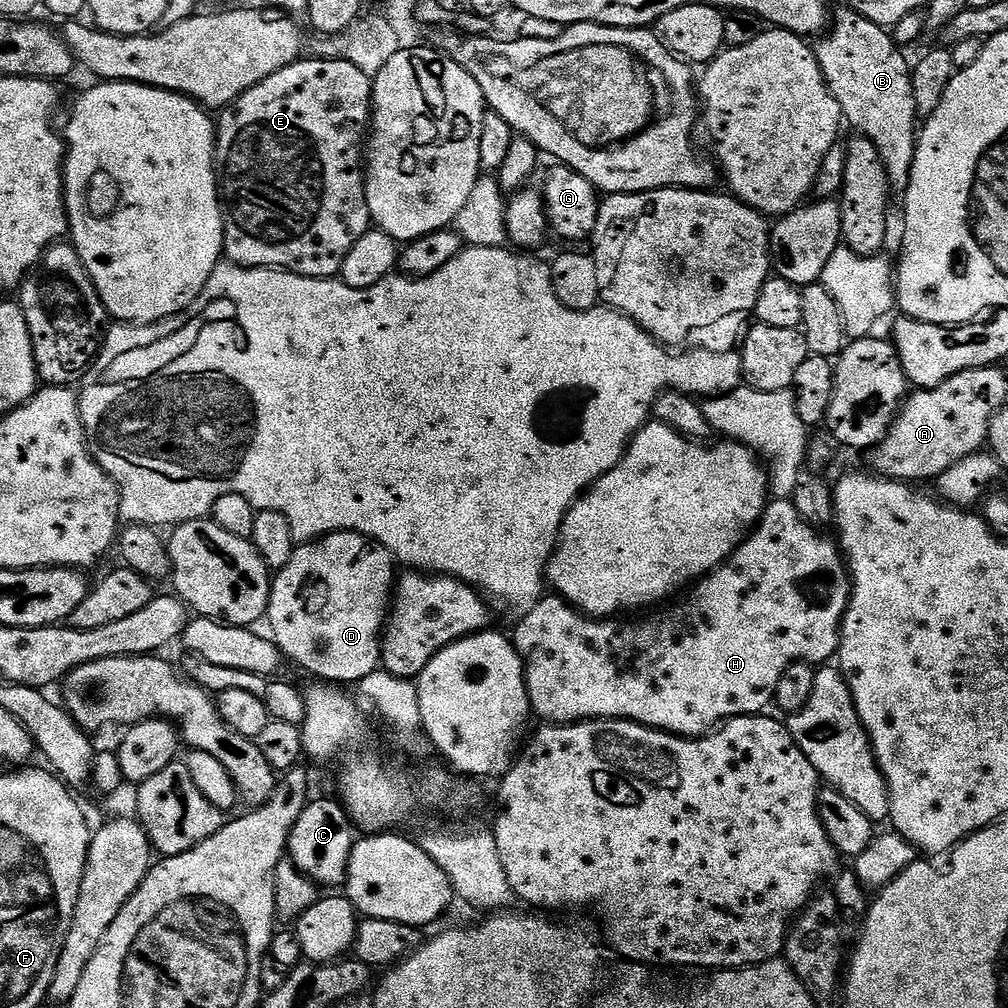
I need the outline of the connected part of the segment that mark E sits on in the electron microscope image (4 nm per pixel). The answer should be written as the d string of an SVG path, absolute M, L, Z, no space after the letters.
M301 58L295 64L286 66L270 74L262 82L246 90L227 108L219 113L216 124L216 174L220 189L220 203L224 210L224 256L227 263L243 268L283 268L299 276L309 276L327 280L340 276L346 262L346 254L354 250L354 242L362 238L373 227L372 215L364 193L364 174L362 161L366 156L366 137L370 132L372 115L373 77L367 76L358 66L345 60L325 60L323 58Z

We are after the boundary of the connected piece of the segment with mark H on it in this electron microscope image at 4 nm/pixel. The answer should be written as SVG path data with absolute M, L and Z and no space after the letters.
M773 499L771 503L765 507L764 514L760 518L759 524L752 529L750 535L745 539L744 543L736 549L736 553L732 555L731 560L726 564L720 565L716 571L711 572L709 576L705 576L703 580L699 581L687 593L688 601L685 604L680 604L677 608L668 608L665 612L657 614L653 620L636 620L633 624L619 624L619 619L616 618L589 618L582 612L576 611L571 604L567 604L566 601L560 599L555 594L545 595L538 603L534 606L534 610L523 613L519 617L520 625L516 628L516 636L514 635L514 643L516 649L520 652L520 657L524 659L526 665L526 675L528 677L528 697L532 703L533 713L538 717L541 716L541 721L549 724L578 724L581 720L632 720L636 724L641 724L647 728L657 728L660 732L670 732L674 736L686 736L689 738L699 738L715 729L717 725L726 720L733 720L736 716L754 716L765 711L764 708L767 704L771 705L776 699L776 691L778 690L778 678L782 678L782 674L786 674L786 670L792 664L806 663L813 666L823 665L825 662L837 655L840 646L840 626L844 622L844 613L848 611L848 597L852 595L852 581L850 579L850 568L846 563L845 557L842 555L837 541L835 539L827 540L824 534L821 534L817 529L813 528L812 525L802 519L798 514L798 510L792 505L791 499Z

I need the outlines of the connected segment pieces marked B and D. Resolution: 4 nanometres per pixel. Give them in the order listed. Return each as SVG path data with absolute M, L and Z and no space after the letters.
M847 6L835 10L830 27L819 37L818 43L814 48L818 66L830 94L838 102L841 117L847 127L849 124L853 128L853 133L874 142L891 191L907 192L918 135L910 60L908 64L907 58L900 53L903 52L901 45L892 39L885 25L870 22L870 18Z
M331 532L329 536L321 536L319 540L304 542L296 549L296 553L286 562L286 566L275 573L272 582L272 593L268 603L267 617L274 626L274 643L285 657L288 656L300 668L305 668L310 675L316 676L317 681L331 682L336 686L359 685L362 678L366 678L371 672L377 671L381 667L380 645L382 643L382 633L386 627L386 617L390 612L390 601L394 596L394 581L397 579L398 572L394 567L394 561L390 550L386 550L384 544L370 539L357 532Z

